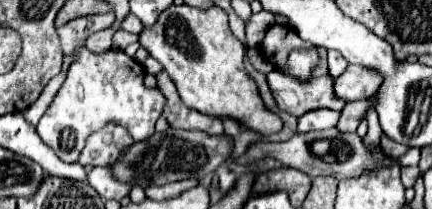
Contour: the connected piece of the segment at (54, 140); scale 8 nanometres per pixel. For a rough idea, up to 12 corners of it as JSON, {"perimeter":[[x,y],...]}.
{"perimeter":[[76,51],[38,135],[76,163],[90,133],[120,119],[134,141],[162,93],[124,51]]}

